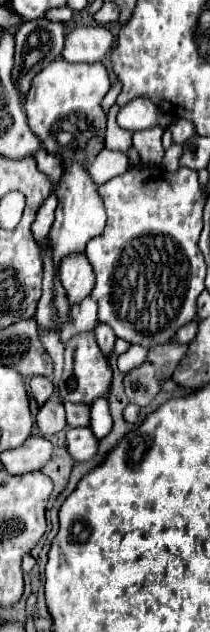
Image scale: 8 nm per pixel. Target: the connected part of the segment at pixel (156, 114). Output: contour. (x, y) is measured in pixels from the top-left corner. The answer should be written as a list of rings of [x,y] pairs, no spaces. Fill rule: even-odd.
[[[145,96],[141,98],[133,98],[125,108],[119,110],[117,114],[117,124],[125,130],[143,130],[143,128],[151,128],[151,126],[169,126],[171,120],[169,118],[161,118],[159,108],[147,100]]]

